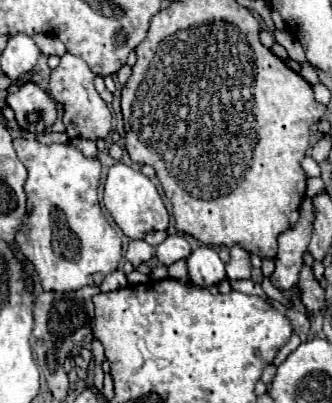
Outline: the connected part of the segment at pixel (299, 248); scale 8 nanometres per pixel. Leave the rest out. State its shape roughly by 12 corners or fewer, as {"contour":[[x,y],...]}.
{"contour":[[306,197],[296,225],[278,237],[278,289],[298,283],[312,235],[314,209]]}

